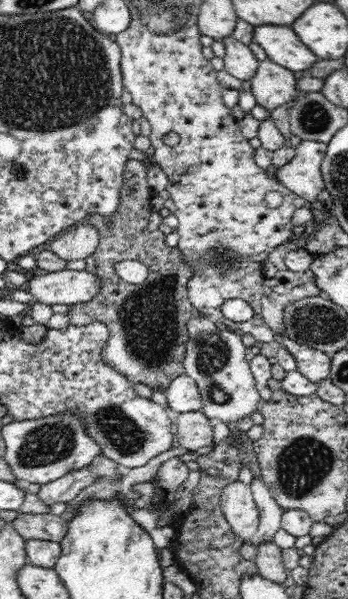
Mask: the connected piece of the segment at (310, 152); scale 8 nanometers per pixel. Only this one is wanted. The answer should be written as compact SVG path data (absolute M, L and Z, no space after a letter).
M301 140L296 147L295 156L279 167L275 179L303 198L307 205L317 201L317 195L325 189L321 165L326 151L326 143Z

